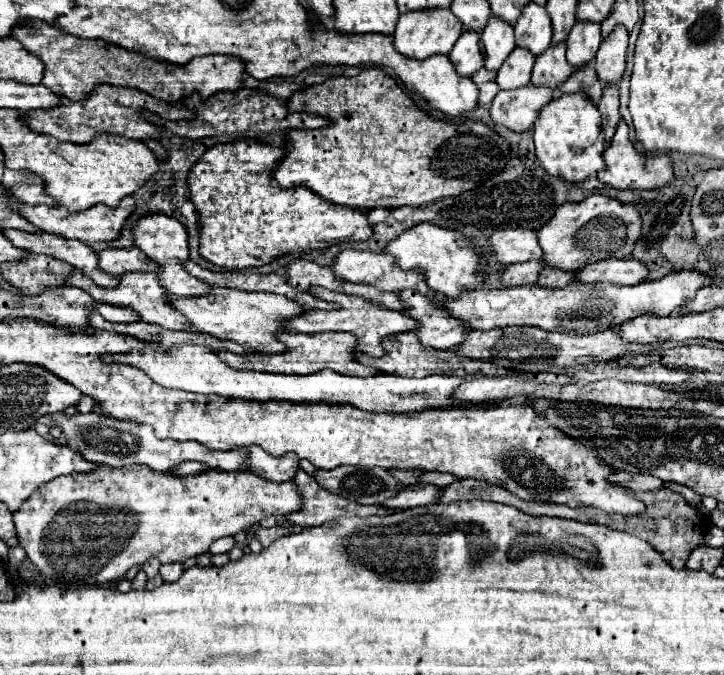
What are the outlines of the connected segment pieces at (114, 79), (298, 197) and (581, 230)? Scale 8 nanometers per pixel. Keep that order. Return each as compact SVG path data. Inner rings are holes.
M32 20L28 26L16 26L12 34L28 52L38 56L46 64L46 74L42 84L52 92L66 96L76 102L84 102L96 86L110 84L110 86L124 86L142 90L158 100L168 104L178 104L189 98L194 92L201 98L208 98L222 90L238 90L244 86L244 72L246 66L240 58L228 54L208 54L194 58L186 66L172 66L152 58L146 58L136 52L128 52L124 48L106 44L102 40L82 40L78 36L66 34L56 26L40 20Z
M234 140L228 144L216 144L210 148L198 164L190 170L188 186L190 186L190 200L200 214L200 254L222 268L230 270L244 270L250 266L264 266L270 264L274 258L284 254L298 254L320 250L344 240L360 242L372 236L372 226L362 210L354 210L348 206L336 206L328 200L322 200L308 188L292 188L284 190L274 184L272 174L278 162L284 158L284 148L276 148L258 140Z
M594 194L582 202L562 204L554 218L538 230L538 242L544 250L542 260L548 266L562 270L580 270L584 264L606 258L628 258L640 238L642 220L634 206L622 204L616 198Z

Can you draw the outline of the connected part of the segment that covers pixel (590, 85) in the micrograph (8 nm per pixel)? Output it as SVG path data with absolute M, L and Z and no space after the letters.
M588 64L588 68L578 68L572 72L572 76L560 84L562 92L578 92L578 90L586 90L588 96L598 102L602 96L602 84L596 76L596 70L592 68L592 64Z

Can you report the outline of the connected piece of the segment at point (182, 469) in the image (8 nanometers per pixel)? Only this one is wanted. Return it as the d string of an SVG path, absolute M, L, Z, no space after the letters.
M184 462L184 464L178 464L174 470L170 470L174 476L188 476L188 474L198 474L198 472L204 472L208 470L204 464L200 462Z

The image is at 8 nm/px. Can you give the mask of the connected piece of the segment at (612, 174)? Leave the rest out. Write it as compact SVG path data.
M624 120L618 122L616 134L612 136L610 146L602 152L606 168L598 172L598 180L610 184L614 188L632 188L632 190L652 190L662 188L672 180L672 158L666 154L660 156L642 156L628 138L628 124Z

